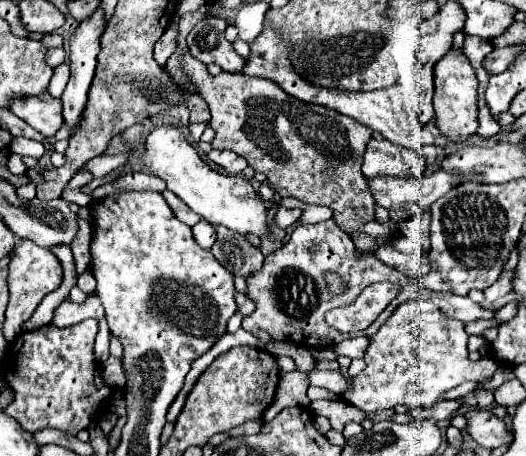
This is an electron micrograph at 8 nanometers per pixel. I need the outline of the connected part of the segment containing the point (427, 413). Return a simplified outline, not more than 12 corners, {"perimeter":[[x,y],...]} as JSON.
{"perimeter":[[460,398],[438,400],[432,408],[414,408],[412,418],[446,420],[462,408]]}

